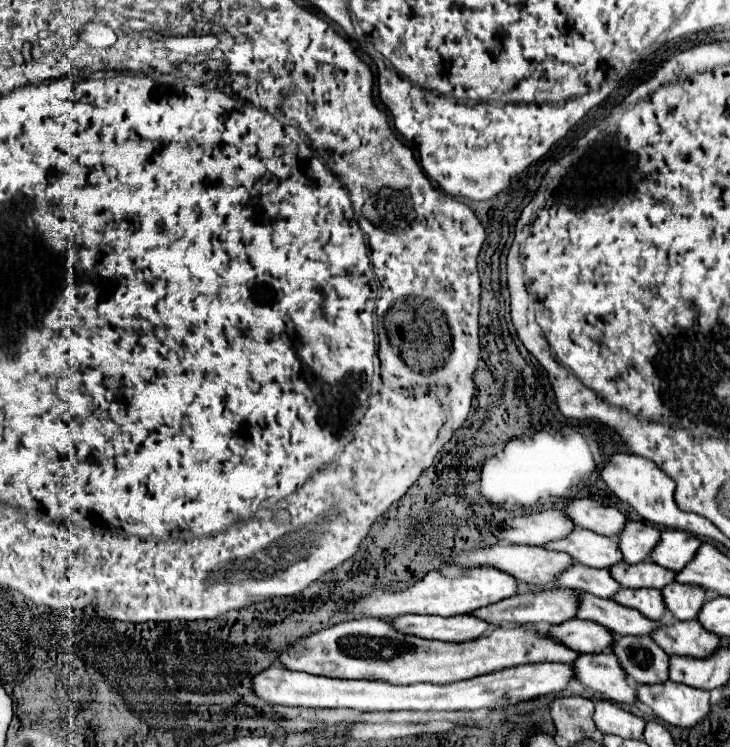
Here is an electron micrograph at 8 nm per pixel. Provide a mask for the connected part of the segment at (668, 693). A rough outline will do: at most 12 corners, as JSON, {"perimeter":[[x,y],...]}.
{"perimeter":[[671,680],[637,686],[657,718],[693,728],[711,712],[707,690]]}

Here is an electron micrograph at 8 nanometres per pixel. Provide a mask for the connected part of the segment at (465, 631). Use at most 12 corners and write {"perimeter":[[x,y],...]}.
{"perimeter":[[405,614],[393,628],[435,640],[475,640],[491,628],[473,614]]}

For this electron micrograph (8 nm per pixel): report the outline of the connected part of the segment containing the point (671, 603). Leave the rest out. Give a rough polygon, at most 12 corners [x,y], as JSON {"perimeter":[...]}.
{"perimeter":[[673,582],[661,590],[677,620],[693,620],[705,604],[705,590]]}

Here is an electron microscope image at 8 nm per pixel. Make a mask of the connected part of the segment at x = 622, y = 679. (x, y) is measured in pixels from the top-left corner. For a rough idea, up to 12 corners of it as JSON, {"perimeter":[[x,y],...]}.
{"perimeter":[[611,650],[581,654],[577,680],[607,700],[635,704],[635,686]]}

